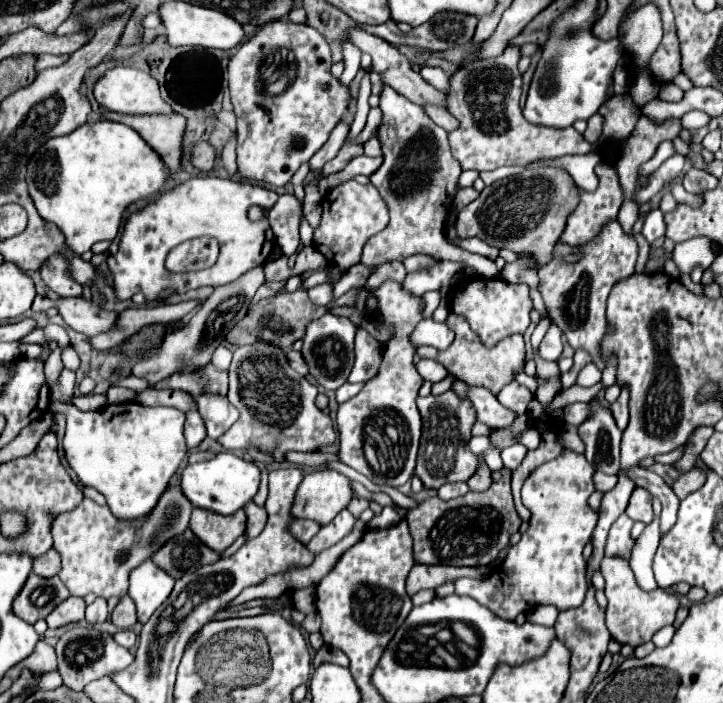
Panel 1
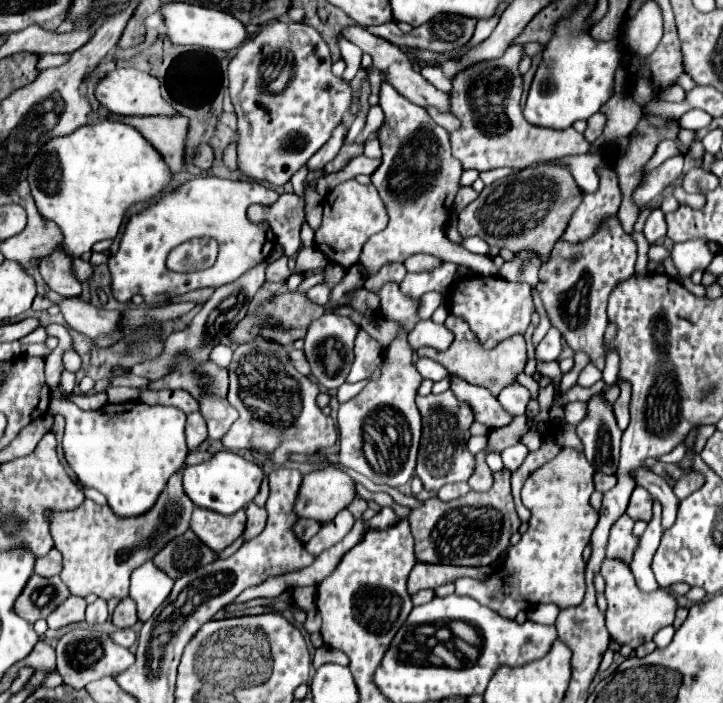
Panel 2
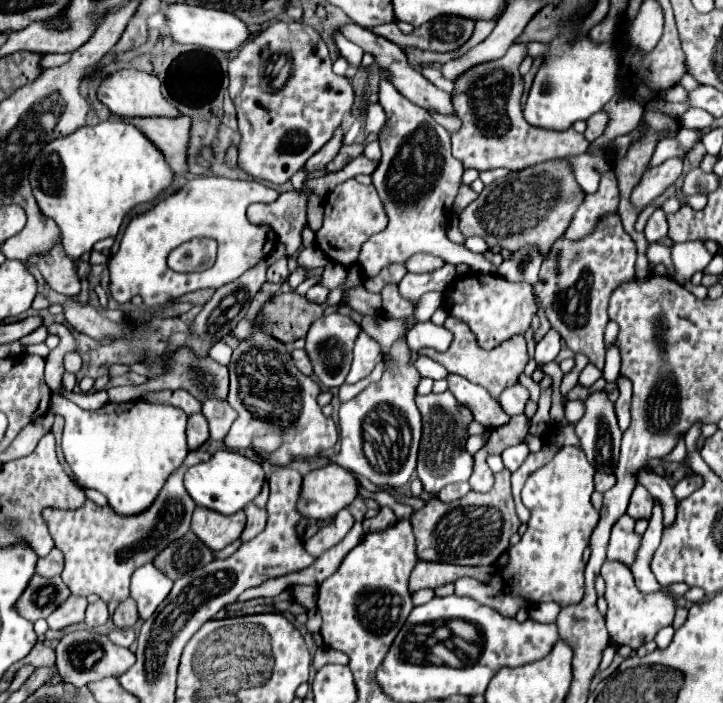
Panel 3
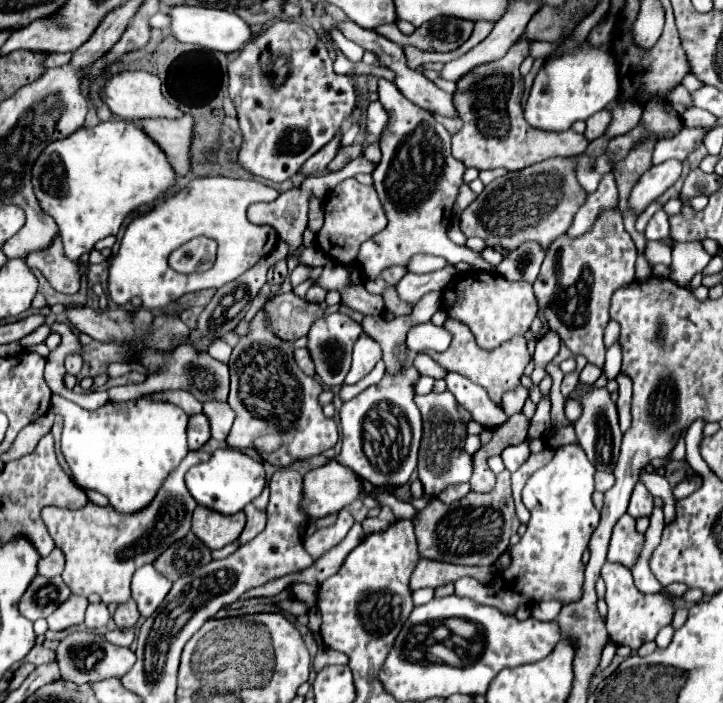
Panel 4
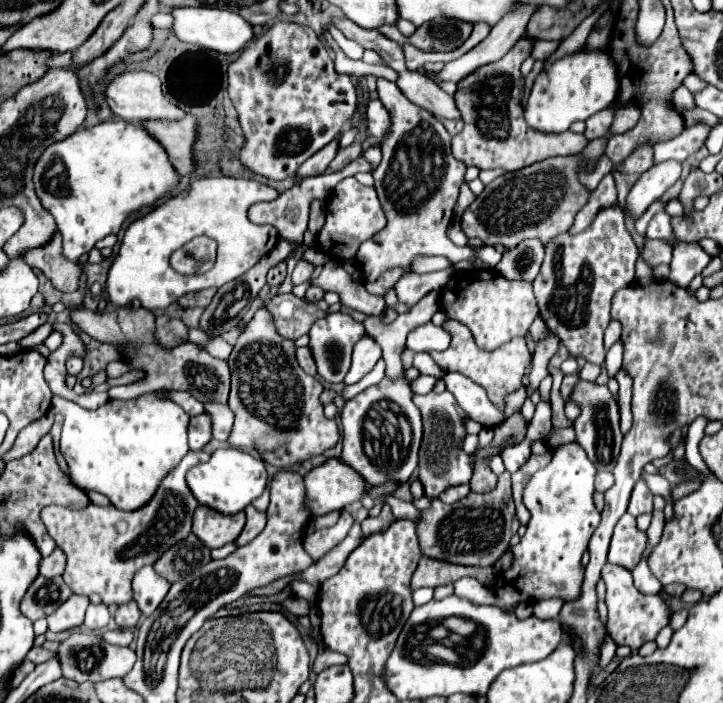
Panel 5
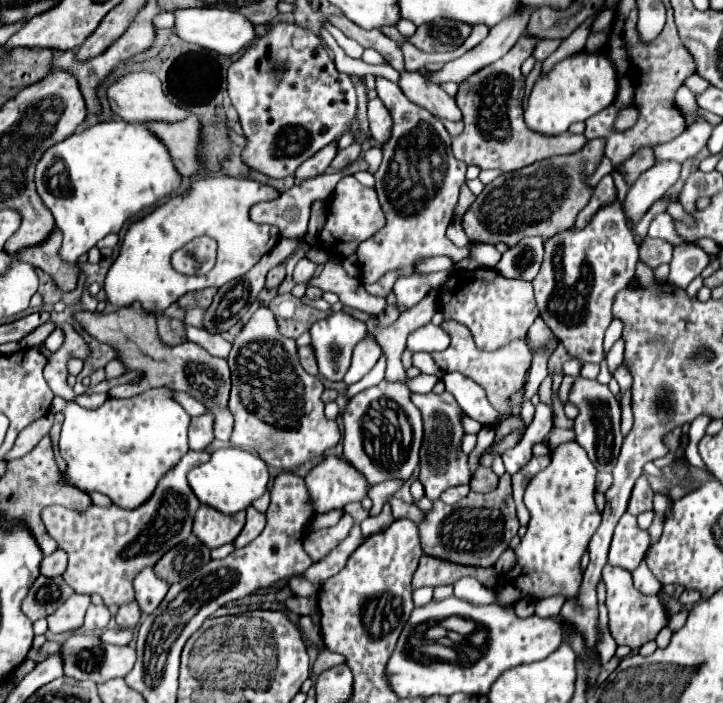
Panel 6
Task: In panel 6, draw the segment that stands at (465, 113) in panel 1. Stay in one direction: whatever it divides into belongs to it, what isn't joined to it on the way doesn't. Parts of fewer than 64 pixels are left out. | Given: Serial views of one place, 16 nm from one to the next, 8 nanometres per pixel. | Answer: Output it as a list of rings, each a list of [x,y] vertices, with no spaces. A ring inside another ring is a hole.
[[[524,32],[518,38],[518,42],[508,50],[506,56],[478,70],[466,82],[460,84],[456,102],[464,114],[464,132],[452,138],[452,150],[458,160],[466,162],[468,166],[476,164],[482,170],[494,168],[502,172],[512,172],[556,154],[578,152],[586,144],[584,134],[576,136],[576,134],[564,132],[560,136],[542,136],[542,134],[530,132],[524,124],[524,118],[522,118],[524,74],[520,66],[524,64],[526,58],[534,54],[534,48],[540,40],[542,38]]]

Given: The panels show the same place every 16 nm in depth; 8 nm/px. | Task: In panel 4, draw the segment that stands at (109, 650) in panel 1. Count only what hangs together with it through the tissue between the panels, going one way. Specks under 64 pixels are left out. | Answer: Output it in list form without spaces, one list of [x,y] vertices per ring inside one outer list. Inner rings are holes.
[[[72,630],[58,646],[56,650],[58,656],[58,664],[60,664],[60,672],[62,678],[72,680],[76,684],[84,684],[84,682],[100,682],[104,678],[120,678],[124,676],[124,672],[128,672],[128,668],[132,668],[132,664],[136,662],[136,654],[130,648],[122,648],[122,646],[114,646],[110,642],[106,642],[100,634],[92,634],[92,632],[76,632]]]

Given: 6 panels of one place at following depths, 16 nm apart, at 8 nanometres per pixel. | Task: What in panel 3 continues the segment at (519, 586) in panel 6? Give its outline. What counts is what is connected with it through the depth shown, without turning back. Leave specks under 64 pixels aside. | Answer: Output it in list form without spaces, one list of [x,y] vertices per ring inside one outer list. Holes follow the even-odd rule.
[[[562,446],[560,452],[544,468],[536,470],[522,488],[522,502],[532,516],[522,540],[508,548],[508,566],[498,570],[495,580],[487,583],[474,578],[456,580],[456,596],[468,596],[478,604],[496,608],[504,616],[514,616],[518,608],[538,602],[554,600],[560,606],[580,602],[584,594],[582,552],[600,520],[598,510],[590,502],[594,474],[596,468],[588,462],[582,448]]]

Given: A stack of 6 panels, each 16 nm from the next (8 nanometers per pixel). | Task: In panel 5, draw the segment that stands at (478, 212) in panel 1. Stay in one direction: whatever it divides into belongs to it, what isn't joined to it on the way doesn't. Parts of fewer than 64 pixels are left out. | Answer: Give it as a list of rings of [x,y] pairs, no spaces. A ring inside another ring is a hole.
[[[590,140],[588,146],[574,154],[574,156],[554,156],[542,162],[536,162],[532,166],[526,166],[522,170],[516,172],[506,172],[502,176],[498,176],[494,182],[494,186],[486,186],[484,192],[472,202],[472,206],[462,214],[462,230],[466,232],[468,238],[480,238],[484,244],[504,244],[506,248],[512,248],[516,244],[520,244],[520,240],[524,238],[540,238],[542,244],[546,244],[548,240],[552,240],[552,236],[558,236],[560,232],[566,232],[576,218],[576,212],[588,202],[590,198],[590,190],[580,182],[578,174],[580,174],[580,166],[582,160],[586,160],[586,168],[588,172],[592,172],[600,160],[600,156],[604,154],[604,140]]]

